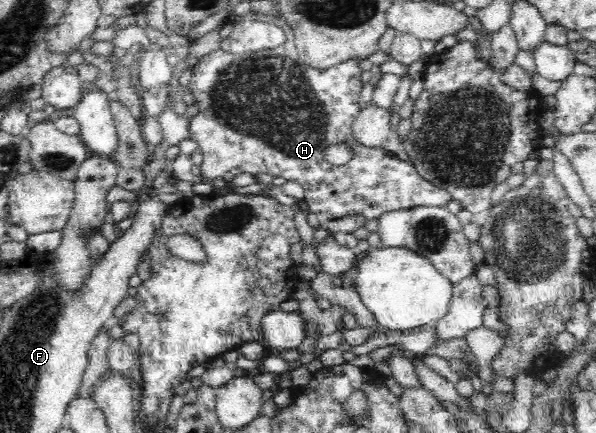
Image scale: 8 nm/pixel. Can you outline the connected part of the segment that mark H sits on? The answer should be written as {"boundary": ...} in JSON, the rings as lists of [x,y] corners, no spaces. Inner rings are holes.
{"boundary":[[[292,33],[288,35],[286,42],[276,49],[264,49],[252,53],[232,54],[227,53],[227,51],[220,48],[218,51],[206,53],[206,55],[200,57],[200,61],[193,66],[193,75],[189,88],[194,96],[194,101],[196,101],[195,106],[198,107],[198,113],[189,119],[188,131],[189,138],[198,143],[198,147],[200,147],[199,151],[204,156],[204,161],[202,161],[201,166],[201,175],[205,178],[210,178],[211,180],[221,178],[228,183],[231,182],[234,177],[243,173],[250,174],[252,177],[255,177],[258,174],[270,174],[271,176],[274,176],[274,178],[282,177],[286,182],[293,181],[299,183],[305,189],[303,199],[308,202],[309,211],[316,215],[319,226],[329,233],[354,233],[356,229],[365,227],[364,225],[366,225],[368,221],[378,219],[379,217],[382,217],[384,213],[392,211],[402,211],[416,207],[446,207],[446,205],[452,201],[452,196],[450,196],[445,189],[424,179],[410,160],[404,161],[400,158],[388,156],[383,150],[378,148],[364,147],[363,145],[360,145],[358,140],[354,137],[351,126],[354,121],[358,119],[361,111],[358,102],[361,90],[363,89],[361,81],[362,73],[358,60],[354,59],[348,59],[348,61],[336,65],[336,68],[331,68],[322,72],[320,72],[320,69],[313,69],[308,65],[302,64],[299,59],[299,54],[297,53],[297,48],[295,47],[295,35],[292,35]],[[340,143],[345,143],[348,146],[348,149],[352,151],[352,159],[350,159],[346,165],[334,166],[326,159],[326,149],[328,149],[330,145],[340,145]]]}

